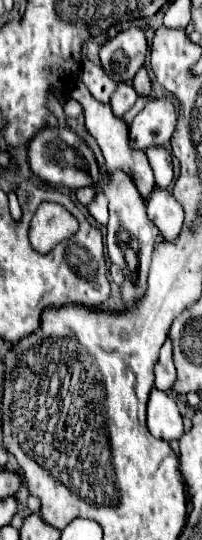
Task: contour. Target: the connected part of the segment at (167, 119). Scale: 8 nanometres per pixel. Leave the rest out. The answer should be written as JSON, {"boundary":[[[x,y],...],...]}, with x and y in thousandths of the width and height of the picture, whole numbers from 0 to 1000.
{"boundary":[[[743,181],[634,233],[644,270],[723,278],[842,263],[871,237],[871,200],[832,181]]]}

